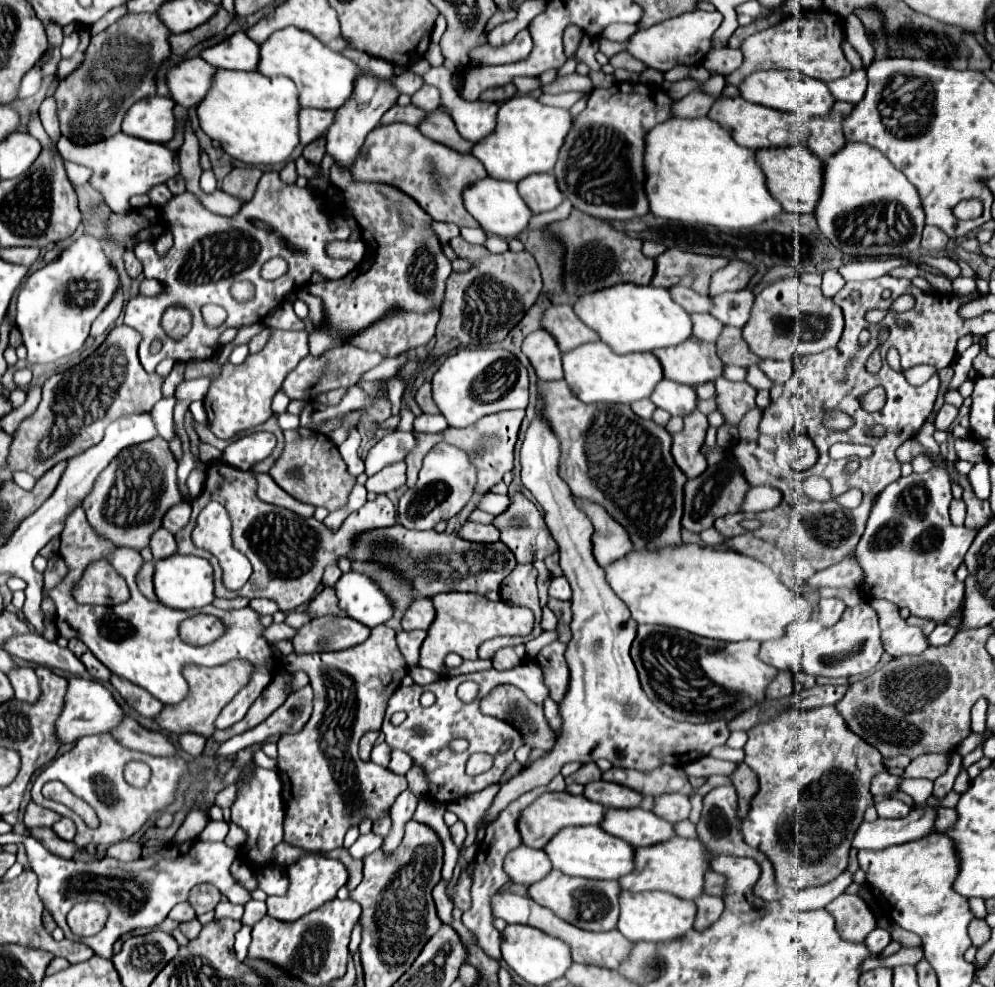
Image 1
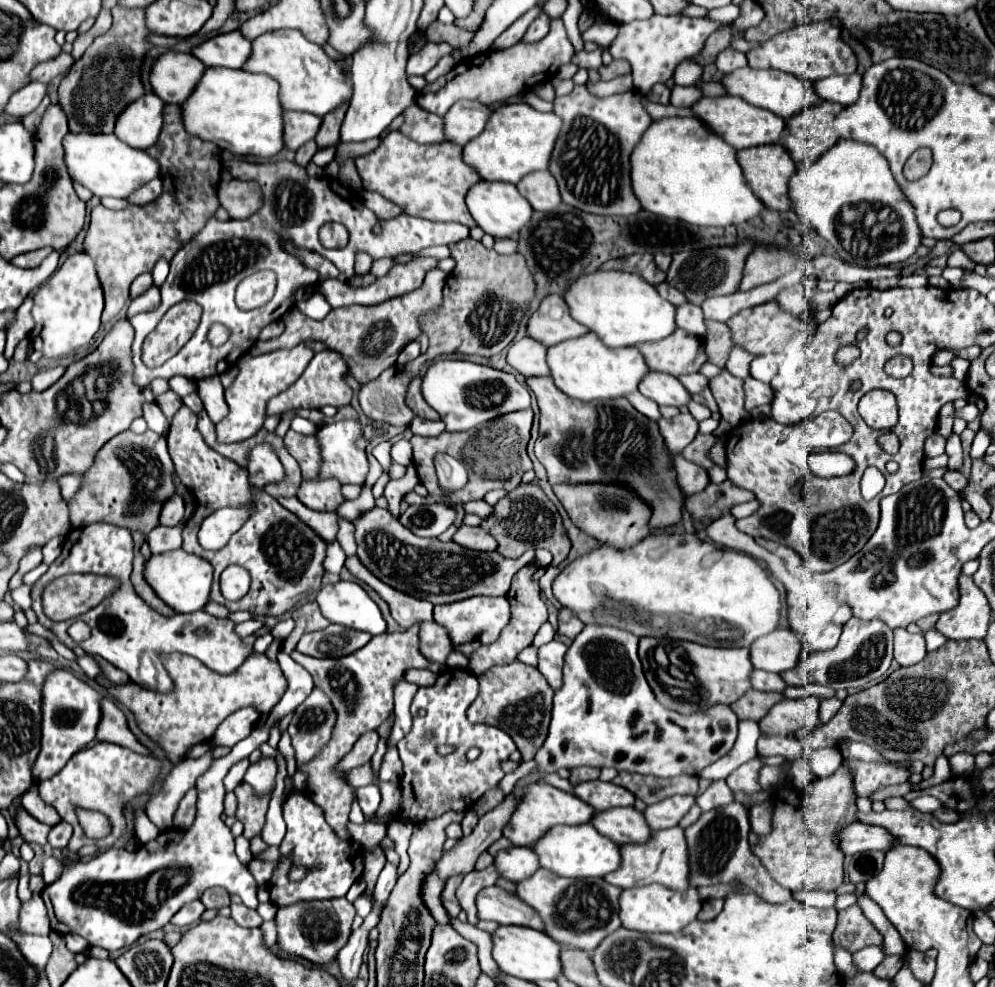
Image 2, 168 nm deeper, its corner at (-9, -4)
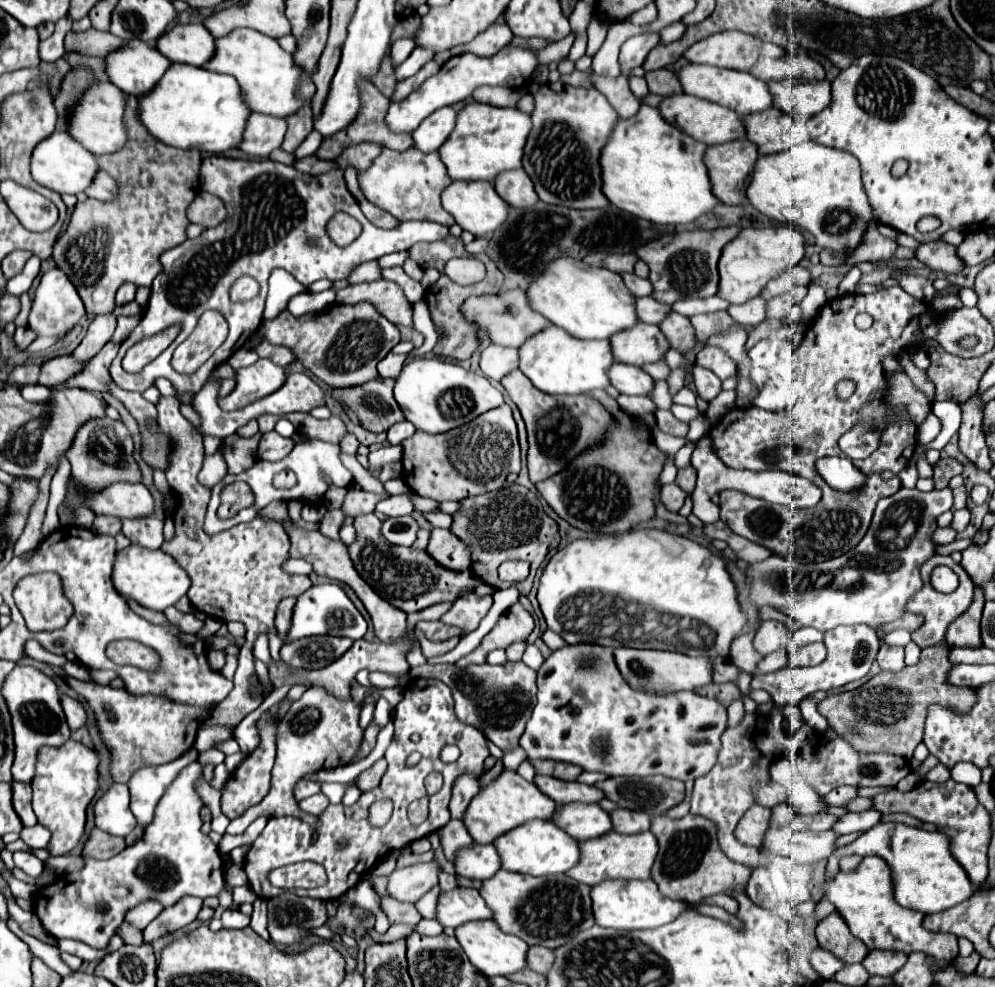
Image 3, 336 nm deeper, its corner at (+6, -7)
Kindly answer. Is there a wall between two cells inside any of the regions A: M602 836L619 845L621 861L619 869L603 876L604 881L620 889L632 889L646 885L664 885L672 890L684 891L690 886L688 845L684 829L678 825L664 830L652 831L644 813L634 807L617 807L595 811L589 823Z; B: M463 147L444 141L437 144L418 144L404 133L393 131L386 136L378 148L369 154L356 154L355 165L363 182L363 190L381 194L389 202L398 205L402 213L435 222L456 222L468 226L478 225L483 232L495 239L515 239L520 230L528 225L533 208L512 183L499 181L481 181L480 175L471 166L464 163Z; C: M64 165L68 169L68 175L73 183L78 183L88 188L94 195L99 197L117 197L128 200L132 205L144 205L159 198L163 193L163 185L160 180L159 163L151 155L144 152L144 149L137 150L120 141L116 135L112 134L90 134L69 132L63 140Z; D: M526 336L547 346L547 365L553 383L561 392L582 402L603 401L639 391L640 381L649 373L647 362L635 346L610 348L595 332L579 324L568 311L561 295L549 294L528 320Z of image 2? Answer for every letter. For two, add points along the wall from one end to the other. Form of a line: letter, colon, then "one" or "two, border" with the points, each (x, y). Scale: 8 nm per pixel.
A: two, border (653, 831), (641, 843), (619, 845)
B: two, border (480, 181), (474, 184), (465, 193), (464, 197), (464, 203), (476, 224)
C: two, border (158, 177), (156, 176), (142, 184), (124, 197)
D: two, border (589, 332), (581, 336), (558, 341), (554, 345), (547, 347)

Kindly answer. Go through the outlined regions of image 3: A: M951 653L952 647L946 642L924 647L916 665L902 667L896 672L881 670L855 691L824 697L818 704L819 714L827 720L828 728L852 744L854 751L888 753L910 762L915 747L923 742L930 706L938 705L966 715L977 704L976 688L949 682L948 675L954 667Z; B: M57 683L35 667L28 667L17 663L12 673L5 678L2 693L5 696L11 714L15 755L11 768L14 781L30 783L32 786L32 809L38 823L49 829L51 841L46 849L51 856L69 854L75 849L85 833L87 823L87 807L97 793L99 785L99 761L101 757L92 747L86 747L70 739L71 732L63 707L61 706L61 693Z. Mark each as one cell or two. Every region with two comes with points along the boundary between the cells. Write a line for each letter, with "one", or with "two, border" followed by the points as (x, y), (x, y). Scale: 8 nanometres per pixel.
A: one
B: two, border (69, 737), (58, 746), (44, 746), (39, 751), (35, 772), (30, 780), (31, 783)

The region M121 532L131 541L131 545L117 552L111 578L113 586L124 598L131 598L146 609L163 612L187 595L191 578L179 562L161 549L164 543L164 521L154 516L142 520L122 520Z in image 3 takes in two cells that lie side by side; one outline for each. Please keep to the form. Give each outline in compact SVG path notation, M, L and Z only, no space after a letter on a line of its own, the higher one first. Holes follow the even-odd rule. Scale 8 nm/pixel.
M154 516L142 520L122 520L121 532L131 544L141 548L157 550L164 543L164 521Z
M135 544L117 552L111 578L113 586L124 598L131 598L155 612L163 612L167 607L174 606L191 588L191 578L171 555L164 553L161 548L150 550Z

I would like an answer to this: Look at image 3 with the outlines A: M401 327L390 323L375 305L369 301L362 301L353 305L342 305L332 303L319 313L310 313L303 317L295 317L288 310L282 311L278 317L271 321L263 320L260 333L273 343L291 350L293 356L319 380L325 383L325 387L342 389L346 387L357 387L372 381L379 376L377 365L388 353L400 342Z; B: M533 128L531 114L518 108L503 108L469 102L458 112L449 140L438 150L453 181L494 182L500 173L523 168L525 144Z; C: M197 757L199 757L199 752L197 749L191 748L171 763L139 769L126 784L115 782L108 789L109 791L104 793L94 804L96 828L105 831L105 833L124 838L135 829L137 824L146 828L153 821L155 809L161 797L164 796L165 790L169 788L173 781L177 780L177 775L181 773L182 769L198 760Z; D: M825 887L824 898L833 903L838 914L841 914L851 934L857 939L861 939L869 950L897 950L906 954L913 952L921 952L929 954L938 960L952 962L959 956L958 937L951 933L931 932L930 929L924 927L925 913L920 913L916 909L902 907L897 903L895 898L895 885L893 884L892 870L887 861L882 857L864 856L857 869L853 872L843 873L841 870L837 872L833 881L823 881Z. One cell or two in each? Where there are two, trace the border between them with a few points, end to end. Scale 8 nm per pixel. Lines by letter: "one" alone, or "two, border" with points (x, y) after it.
A: one
B: one
C: two, border (127, 784), (129, 808), (138, 823)
D: one

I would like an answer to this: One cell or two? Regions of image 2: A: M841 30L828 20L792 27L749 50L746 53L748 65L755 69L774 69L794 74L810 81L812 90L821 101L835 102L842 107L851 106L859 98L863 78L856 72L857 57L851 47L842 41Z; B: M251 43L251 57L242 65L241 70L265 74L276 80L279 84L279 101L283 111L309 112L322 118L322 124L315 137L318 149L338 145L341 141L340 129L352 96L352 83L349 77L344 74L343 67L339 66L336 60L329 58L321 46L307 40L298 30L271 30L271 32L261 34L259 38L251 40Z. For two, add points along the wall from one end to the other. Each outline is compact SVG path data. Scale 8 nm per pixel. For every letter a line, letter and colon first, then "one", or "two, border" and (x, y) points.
A: two, border (855, 72), (828, 75), (812, 83)
B: two, border (347, 104), (343, 103), (337, 108), (332, 109), (322, 118)

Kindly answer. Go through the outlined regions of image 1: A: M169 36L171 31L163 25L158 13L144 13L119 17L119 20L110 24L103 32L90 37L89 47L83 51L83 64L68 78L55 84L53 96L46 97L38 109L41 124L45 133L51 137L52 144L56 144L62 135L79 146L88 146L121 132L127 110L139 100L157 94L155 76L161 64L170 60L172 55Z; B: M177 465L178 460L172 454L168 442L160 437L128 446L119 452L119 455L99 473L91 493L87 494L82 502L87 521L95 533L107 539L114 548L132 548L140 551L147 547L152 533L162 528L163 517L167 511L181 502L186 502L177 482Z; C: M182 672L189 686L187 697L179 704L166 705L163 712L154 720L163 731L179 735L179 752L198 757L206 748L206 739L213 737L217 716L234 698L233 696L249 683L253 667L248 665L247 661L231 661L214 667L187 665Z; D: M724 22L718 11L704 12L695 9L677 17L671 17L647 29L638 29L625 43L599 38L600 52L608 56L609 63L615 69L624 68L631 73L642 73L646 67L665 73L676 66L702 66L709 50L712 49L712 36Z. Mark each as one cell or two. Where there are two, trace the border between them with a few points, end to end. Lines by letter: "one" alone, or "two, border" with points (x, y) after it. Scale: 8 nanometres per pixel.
A: two, border (53, 96), (56, 102), (61, 134)
B: one
C: two, border (179, 735), (193, 732), (206, 738)
D: two, border (609, 59), (618, 51), (625, 49), (646, 66)

